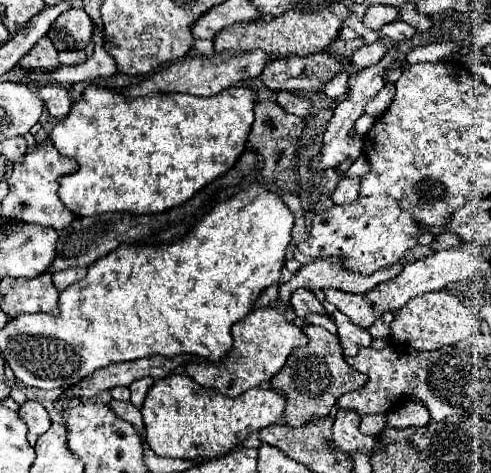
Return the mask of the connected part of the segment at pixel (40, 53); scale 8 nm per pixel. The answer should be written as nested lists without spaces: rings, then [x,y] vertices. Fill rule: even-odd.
[[[40,38],[32,50],[20,60],[22,68],[38,68],[38,70],[52,70],[58,64],[58,50],[54,48],[50,38]]]

